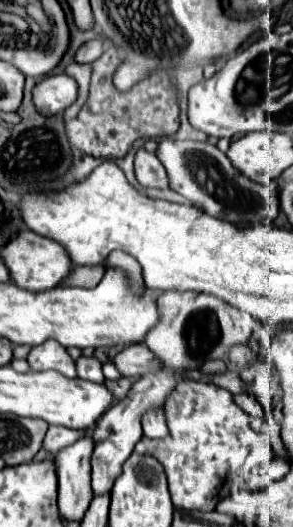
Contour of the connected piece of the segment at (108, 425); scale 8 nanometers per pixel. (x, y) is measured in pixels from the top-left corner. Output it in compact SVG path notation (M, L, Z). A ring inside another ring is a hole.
M165 291L159 295L157 303L161 309L161 319L159 325L147 333L145 345L155 353L157 361L163 363L163 369L157 373L147 373L137 383L133 383L127 397L113 405L113 409L109 409L97 423L93 433L95 451L91 457L95 497L111 491L117 475L121 473L121 465L131 455L137 441L143 437L141 417L151 409L163 407L165 399L187 371L199 371L205 361L223 359L233 345L247 343L257 323L251 315L205 293Z

